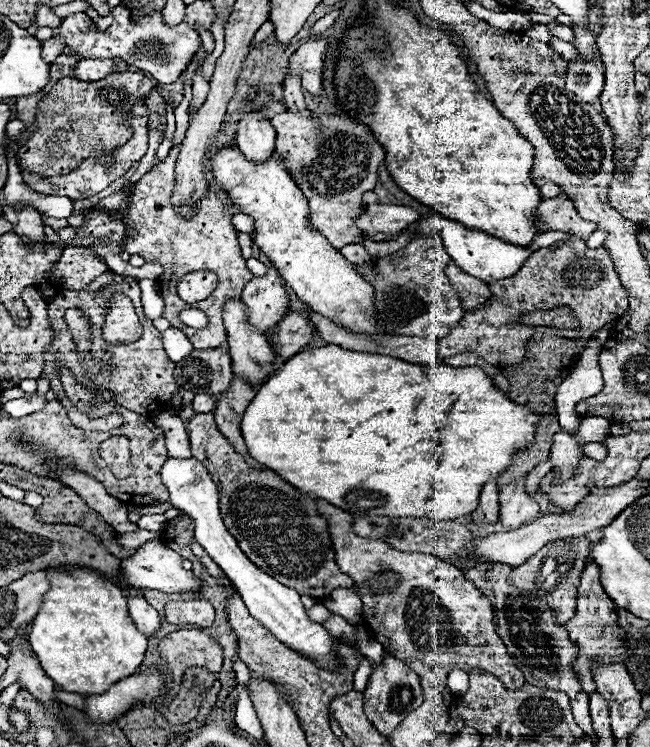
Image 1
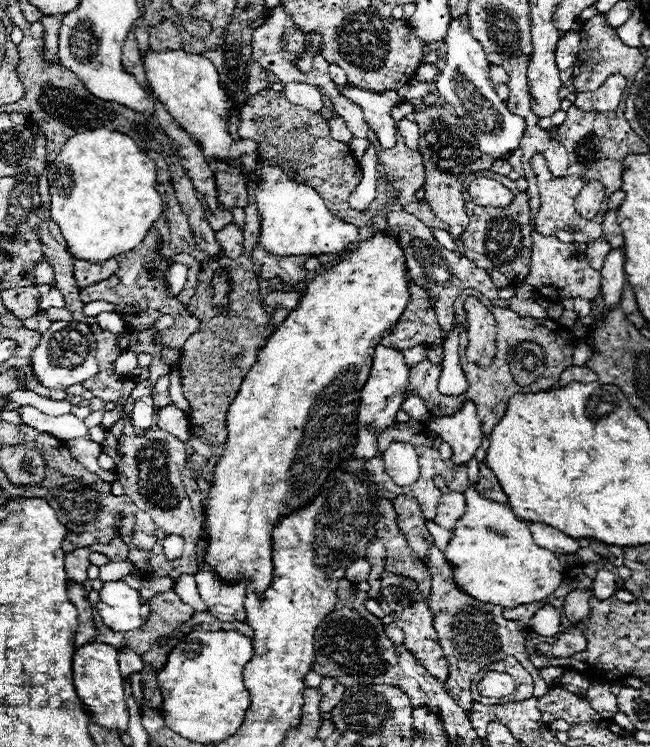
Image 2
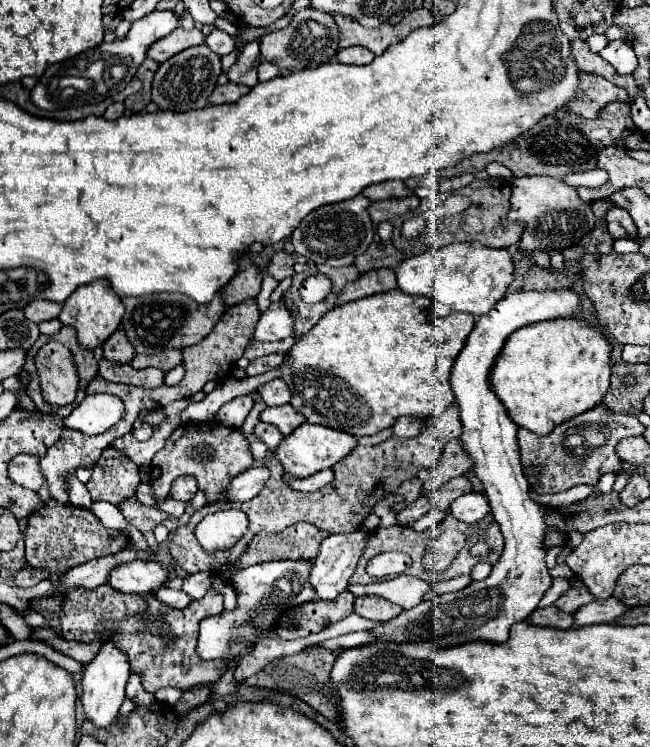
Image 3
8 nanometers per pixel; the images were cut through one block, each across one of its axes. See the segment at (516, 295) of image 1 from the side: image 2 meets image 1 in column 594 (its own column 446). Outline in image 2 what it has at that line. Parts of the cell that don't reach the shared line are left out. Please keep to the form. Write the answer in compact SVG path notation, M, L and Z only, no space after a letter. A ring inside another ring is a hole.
M406 210L388 212L386 222L388 222L388 234L396 236L402 250L404 250L408 278L412 278L414 284L418 284L420 288L426 288L430 292L430 298L434 300L434 312L438 316L438 324L444 332L452 330L452 322L456 316L454 314L454 300L460 296L462 290L474 288L474 290L480 290L488 300L498 298L498 294L496 294L498 288L492 284L488 272L484 268L476 268L466 256L450 252L444 246L440 246L436 242L436 238L432 236L432 230L426 228L416 216L412 216Z

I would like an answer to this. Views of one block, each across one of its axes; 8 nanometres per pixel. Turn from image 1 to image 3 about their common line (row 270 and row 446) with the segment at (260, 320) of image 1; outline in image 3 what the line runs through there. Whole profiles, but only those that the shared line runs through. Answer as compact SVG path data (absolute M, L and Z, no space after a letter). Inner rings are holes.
M258 422L258 424L254 426L254 436L256 436L258 440L262 440L270 450L276 450L278 444L282 442L282 434L280 434L278 428L272 426L272 424L262 424L262 422Z

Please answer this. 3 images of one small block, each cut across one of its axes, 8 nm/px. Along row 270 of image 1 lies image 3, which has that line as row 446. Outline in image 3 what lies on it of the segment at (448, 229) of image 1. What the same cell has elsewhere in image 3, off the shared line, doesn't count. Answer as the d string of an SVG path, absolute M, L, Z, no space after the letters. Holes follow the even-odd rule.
M540 290L540 292L512 292L506 294L500 302L496 302L492 306L492 310L484 316L478 318L474 330L468 336L468 342L464 346L464 350L458 354L454 370L452 370L452 390L454 396L460 404L460 418L462 418L462 434L460 440L464 444L464 450L470 454L470 458L474 460L474 472L480 478L480 482L484 484L486 490L486 498L488 504L492 508L494 520L500 526L500 532L504 536L504 552L500 556L500 560L496 562L496 566L492 568L492 574L482 580L482 582L472 582L468 584L464 590L458 592L450 592L450 594L442 594L432 598L432 608L430 612L422 614L420 612L420 604L404 610L400 616L378 624L376 628L370 630L362 630L362 632L350 632L344 634L340 638L334 640L326 640L322 642L324 648L340 652L340 650L348 650L348 648L360 648L360 646L368 646L368 644L378 644L378 642L398 642L398 644L408 644L408 642L430 642L434 650L442 650L442 648L452 648L452 646L460 646L466 642L474 642L474 640L484 640L484 642L492 642L492 644L502 644L508 640L508 632L510 626L516 622L526 620L538 606L540 598L544 596L544 592L552 586L552 576L548 572L546 566L546 550L544 550L544 536L546 536L546 514L548 510L536 502L532 502L530 498L530 484L524 478L522 472L522 464L520 464L520 454L518 454L518 442L516 442L516 426L510 426L510 416L506 406L502 406L500 398L494 394L490 380L490 372L492 366L506 342L506 338L526 326L526 324L534 324L534 322L542 322L542 320L554 320L554 318L570 318L576 316L576 308L578 308L578 296L574 290Z

